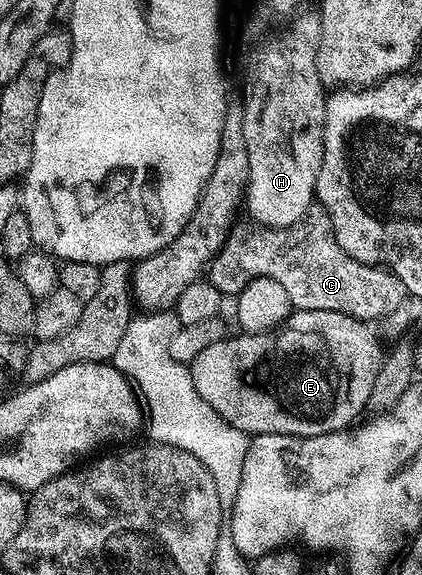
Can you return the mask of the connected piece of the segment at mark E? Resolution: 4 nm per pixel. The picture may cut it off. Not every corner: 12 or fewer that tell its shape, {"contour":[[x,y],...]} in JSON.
{"contour":[[296,310],[190,364],[243,434],[349,429],[374,388],[373,327]]}

